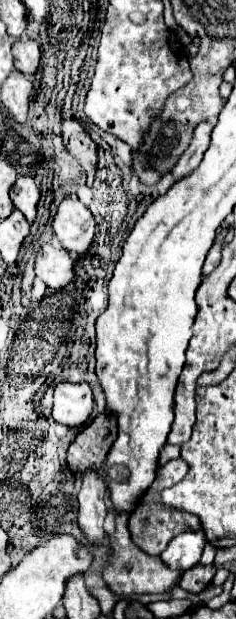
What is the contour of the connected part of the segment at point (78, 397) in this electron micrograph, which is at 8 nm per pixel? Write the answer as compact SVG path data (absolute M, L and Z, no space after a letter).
M62 382L54 390L54 410L52 416L56 422L64 426L82 426L90 412L92 412L94 400L92 400L92 390L88 384L70 384Z

